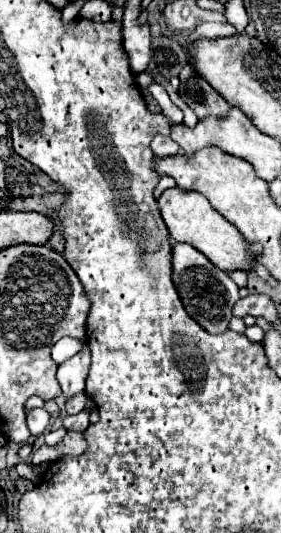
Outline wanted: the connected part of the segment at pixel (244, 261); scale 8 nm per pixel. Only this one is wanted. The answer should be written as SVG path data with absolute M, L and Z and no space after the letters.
M170 188L162 194L162 198L158 200L158 206L160 206L162 218L170 230L170 238L174 242L186 242L186 244L194 246L220 270L250 272L256 264L256 258L262 254L260 244L252 246L250 242L246 242L244 236L236 230L236 226L226 222L226 218L220 212L216 212L210 206L210 202L198 192L184 192L180 188Z

